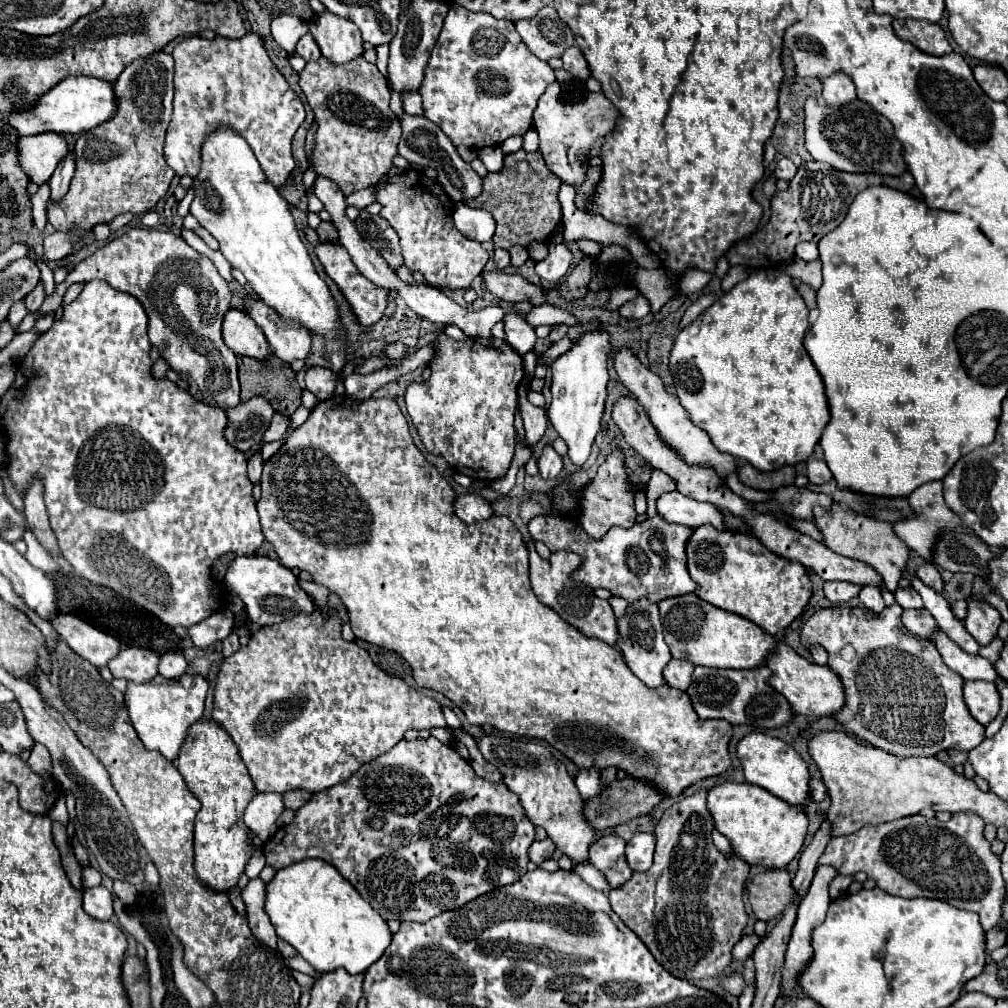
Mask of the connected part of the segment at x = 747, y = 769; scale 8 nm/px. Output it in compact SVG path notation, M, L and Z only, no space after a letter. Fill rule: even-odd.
M751 732L739 742L737 756L743 764L743 772L745 772L747 782L769 790L771 794L789 802L791 806L805 808L805 804L811 802L811 790L809 790L809 778L811 776L809 776L807 764L793 750L793 746L789 746L787 742L783 742L779 738L773 738L773 736L767 736L767 734Z

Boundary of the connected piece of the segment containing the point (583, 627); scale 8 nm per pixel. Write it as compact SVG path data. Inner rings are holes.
M533 538L527 540L527 550L529 550L529 560L531 560L531 586L533 586L533 592L537 594L539 602L553 608L565 622L569 622L581 634L599 638L599 640L615 646L619 632L617 632L617 620L613 616L613 610L611 610L609 602L597 598L593 594L593 588L589 588L587 584L575 582L571 578L571 574L583 564L583 558L579 554L559 550L559 552L553 552L545 560L535 552L535 540Z

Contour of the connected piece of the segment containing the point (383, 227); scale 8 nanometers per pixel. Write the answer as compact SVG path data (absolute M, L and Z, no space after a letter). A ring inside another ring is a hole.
M361 210L359 218L355 220L355 226L357 226L361 238L365 242L369 242L395 272L403 266L399 238L397 238L395 230L391 230L387 220L379 218L379 216L371 216L365 210Z

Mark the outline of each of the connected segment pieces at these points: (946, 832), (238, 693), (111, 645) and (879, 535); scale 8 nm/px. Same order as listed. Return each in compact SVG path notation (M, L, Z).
M957 812L949 822L939 822L935 818L927 820L921 814L915 814L879 826L863 826L853 834L831 838L825 852L819 858L819 864L835 866L839 874L845 876L865 872L887 894L895 894L901 898L935 898L949 902L955 908L975 912L979 914L983 930L989 932L993 928L1007 928L1003 918L1003 904L1007 900L1007 892L1005 880L1001 876L1001 860L997 854L991 852L991 842L985 840L983 828L985 822L975 812Z
M315 608L311 624L281 622L253 632L247 646L223 660L213 692L213 720L233 738L253 778L257 792L287 792L303 788L321 792L345 782L361 764L391 750L409 728L447 728L439 702L407 686L401 678L377 668L371 656L341 636L341 618L329 608L329 618Z
M59 614L51 620L51 626L75 654L89 660L97 668L105 666L111 658L115 658L115 654L119 654L119 642L113 636L103 634L77 616Z
M833 502L829 510L815 506L813 508L813 524L821 530L823 544L827 548L831 548L833 552L837 552L841 556L867 562L882 576L885 588L889 592L897 590L897 582L901 579L901 572L907 569L909 548L905 546L905 542L901 542L895 536L891 524L867 518L863 514L855 514L851 508L837 504L837 502Z

